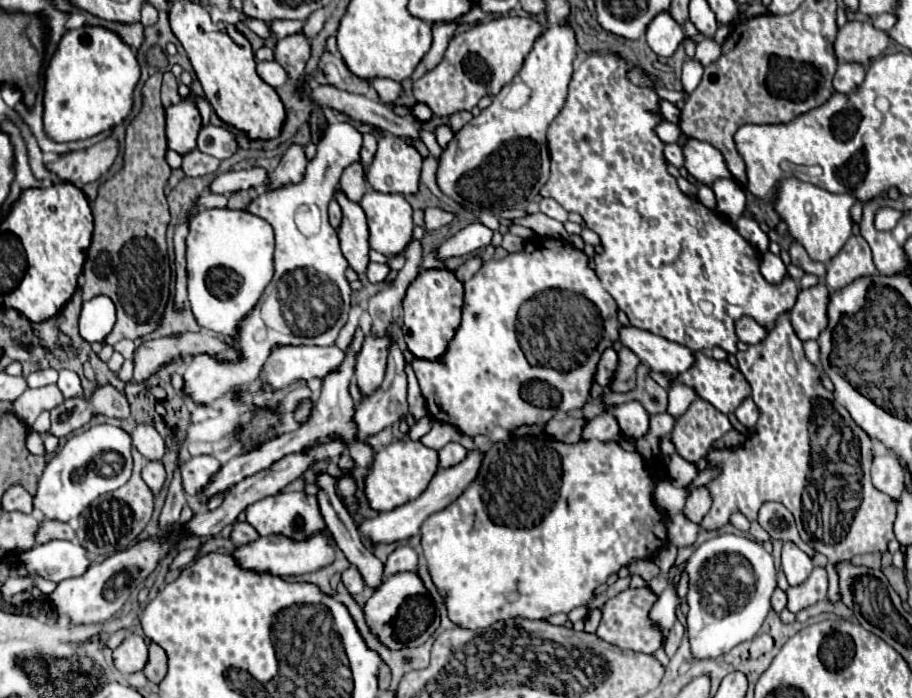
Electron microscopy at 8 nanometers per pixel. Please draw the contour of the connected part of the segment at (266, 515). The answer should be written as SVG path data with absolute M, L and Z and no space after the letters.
M289 492L289 494L277 494L277 496L263 498L251 504L245 512L247 512L247 522L259 532L259 536L283 534L291 540L303 542L303 540L313 538L315 534L325 532L325 522L323 522L323 516L319 514L317 500L313 496L307 496L305 492Z

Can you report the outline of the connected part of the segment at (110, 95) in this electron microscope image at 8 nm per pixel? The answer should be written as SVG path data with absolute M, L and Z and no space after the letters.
M77 28L63 34L55 54L49 60L45 70L45 86L43 86L43 128L47 138L53 142L75 142L87 140L99 132L105 132L117 124L121 124L133 106L133 88L139 82L139 64L137 52L127 44L119 42L119 36L105 28Z

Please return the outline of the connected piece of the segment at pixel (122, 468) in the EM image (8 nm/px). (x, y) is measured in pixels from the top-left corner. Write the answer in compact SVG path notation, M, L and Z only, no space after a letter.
M91 426L89 430L71 436L69 442L63 448L59 448L47 462L37 482L33 508L39 510L47 520L69 522L77 518L97 496L121 488L131 478L131 468L131 436L119 426Z

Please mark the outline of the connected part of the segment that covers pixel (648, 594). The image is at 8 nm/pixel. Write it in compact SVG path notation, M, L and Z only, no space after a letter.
M649 586L643 588L627 588L623 592L619 592L617 596L609 598L603 606L603 618L601 624L597 628L597 636L603 638L605 642L611 642L619 648L627 648L627 650L635 650L635 652L645 652L645 654L655 654L655 650L661 646L665 630L655 626L649 618L649 610L655 604L657 596L653 594L653 590Z

